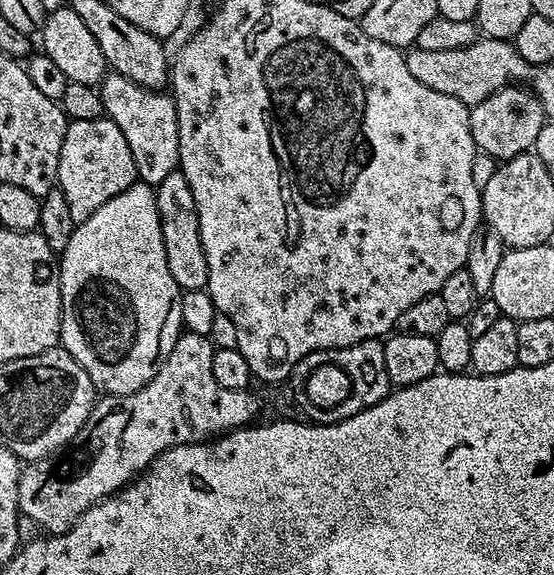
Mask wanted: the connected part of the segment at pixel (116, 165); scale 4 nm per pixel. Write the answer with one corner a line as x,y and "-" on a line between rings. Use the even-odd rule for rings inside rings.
101,116
91,120
70,120
64,134
64,146
60,146
60,166
58,167
57,187
62,189
67,198
75,225
80,225
108,198
116,198
128,186
138,180
136,162
132,150
128,150
128,141
116,122

